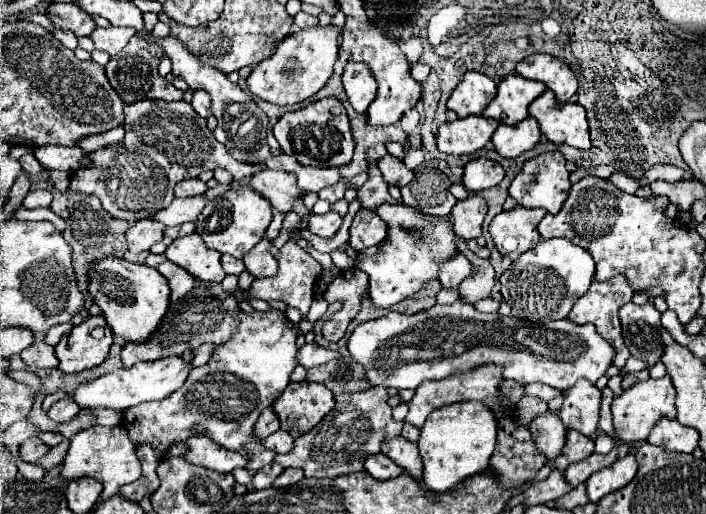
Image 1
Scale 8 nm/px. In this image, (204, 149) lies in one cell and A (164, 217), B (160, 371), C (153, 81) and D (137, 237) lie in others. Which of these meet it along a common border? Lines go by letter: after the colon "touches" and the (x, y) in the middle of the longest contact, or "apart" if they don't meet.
A: touches (162, 208)
B: apart
C: touches (154, 99)
D: touches (140, 219)

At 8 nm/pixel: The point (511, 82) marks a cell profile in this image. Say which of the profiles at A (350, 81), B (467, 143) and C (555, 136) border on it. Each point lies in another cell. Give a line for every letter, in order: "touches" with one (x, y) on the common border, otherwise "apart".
A: apart
B: touches (491, 118)
C: touches (533, 100)

